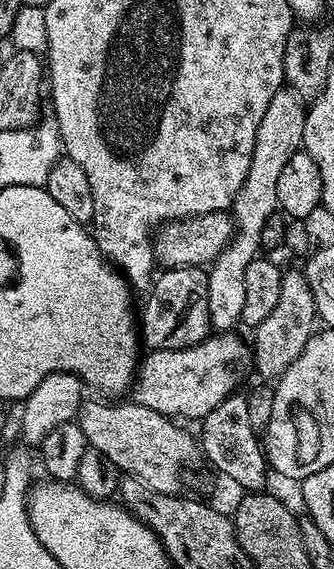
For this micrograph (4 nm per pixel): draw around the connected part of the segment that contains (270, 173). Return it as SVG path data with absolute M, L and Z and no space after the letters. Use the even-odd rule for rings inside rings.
M287 85L281 86L274 93L274 97L270 97L270 105L266 105L266 113L262 113L262 121L254 137L250 173L246 175L246 181L230 208L234 224L232 240L228 242L228 248L207 268L210 321L217 332L231 332L235 328L232 326L240 323L242 304L246 298L246 265L258 258L262 229L268 218L277 214L278 177L286 161L290 161L290 157L294 157L301 150L305 114L305 100Z

